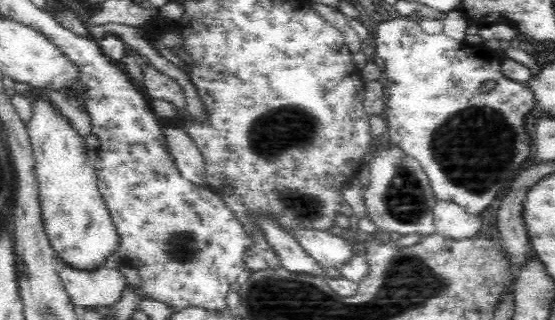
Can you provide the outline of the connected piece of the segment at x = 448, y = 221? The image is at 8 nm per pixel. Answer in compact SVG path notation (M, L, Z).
M439 201L432 209L437 234L446 238L474 238L481 229L481 219L478 215L467 212L455 202Z

